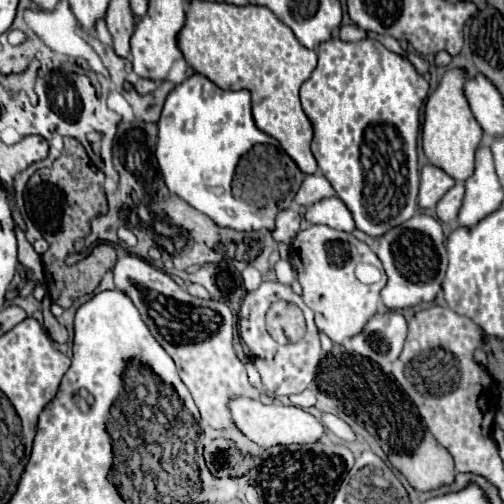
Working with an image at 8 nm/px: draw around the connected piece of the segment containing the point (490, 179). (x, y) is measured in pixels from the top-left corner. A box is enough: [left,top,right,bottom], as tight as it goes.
[457,146,503,228]

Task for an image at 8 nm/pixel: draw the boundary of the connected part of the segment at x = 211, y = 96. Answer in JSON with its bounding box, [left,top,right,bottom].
[157,74,305,232]

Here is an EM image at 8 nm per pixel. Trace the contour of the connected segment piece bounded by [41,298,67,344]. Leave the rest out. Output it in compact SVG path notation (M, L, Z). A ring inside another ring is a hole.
M43 298L43 302L41 302L41 306L43 306L43 316L45 316L45 328L47 328L47 334L55 340L55 342L67 342L67 330L51 316L51 312L49 312L49 306L51 306L51 300L49 298Z

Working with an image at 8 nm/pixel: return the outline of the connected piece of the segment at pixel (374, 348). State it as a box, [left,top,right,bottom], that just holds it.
[351,312,407,370]

